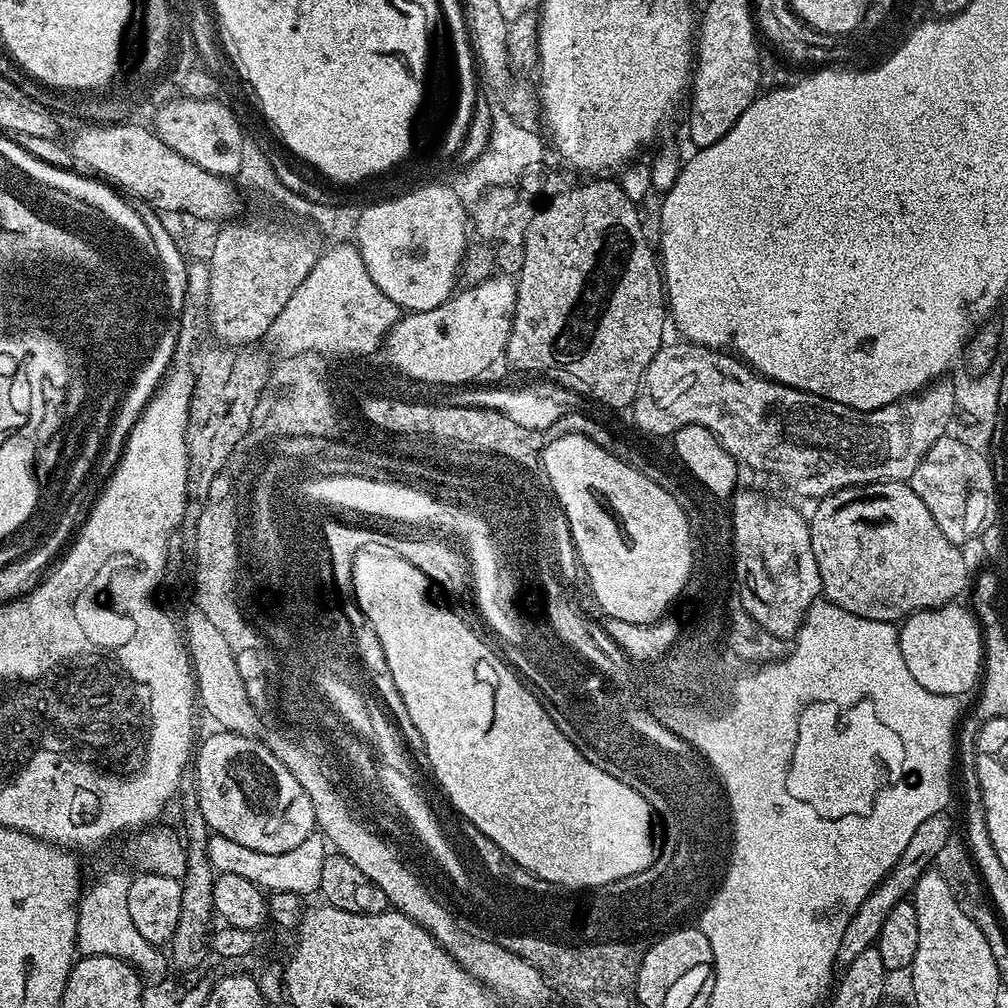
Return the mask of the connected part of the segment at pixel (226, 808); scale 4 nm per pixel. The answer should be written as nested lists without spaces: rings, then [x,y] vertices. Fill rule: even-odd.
[[[216,730],[201,744],[199,741],[194,756],[194,764],[197,764],[194,783],[202,817],[215,835],[259,852],[294,850],[298,844],[294,824],[274,824],[274,774],[280,774],[274,757],[255,736]],[[248,752],[252,752],[252,760],[248,760]],[[256,756],[264,756],[264,760],[256,760]]]

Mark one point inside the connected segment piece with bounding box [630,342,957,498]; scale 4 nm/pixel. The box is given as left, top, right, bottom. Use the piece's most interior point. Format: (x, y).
(814, 446)

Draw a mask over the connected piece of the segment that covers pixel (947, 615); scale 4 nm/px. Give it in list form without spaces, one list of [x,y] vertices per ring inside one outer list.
[[[960,602],[905,616],[899,625],[898,635],[906,670],[914,674],[914,682],[918,682],[918,686],[926,686],[926,690],[939,696],[964,698],[972,687],[975,689],[981,683],[984,662],[982,628],[976,625],[971,610],[963,608]]]

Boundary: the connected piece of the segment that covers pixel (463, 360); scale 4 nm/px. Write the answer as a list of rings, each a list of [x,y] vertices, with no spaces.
[[[493,274],[480,284],[474,284],[448,297],[442,306],[425,312],[401,315],[384,338],[387,361],[400,365],[404,373],[413,372],[420,380],[453,380],[461,377],[483,377],[482,374],[505,355],[516,309],[516,285],[507,275]]]

